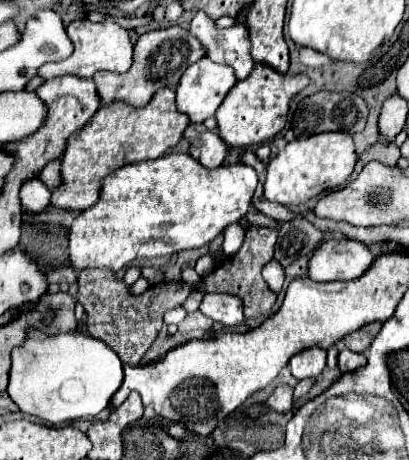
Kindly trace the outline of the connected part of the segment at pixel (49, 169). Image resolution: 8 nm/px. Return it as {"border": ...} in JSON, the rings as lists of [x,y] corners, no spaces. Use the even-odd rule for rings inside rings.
{"border":[[[55,159],[55,161],[49,161],[47,165],[45,165],[45,185],[49,187],[49,191],[53,191],[57,185],[59,185],[59,167],[61,167],[61,163]]]}

